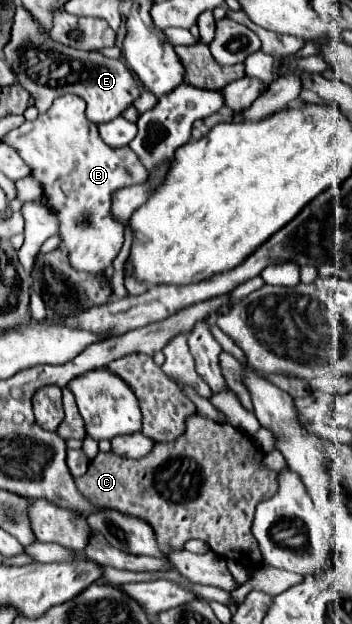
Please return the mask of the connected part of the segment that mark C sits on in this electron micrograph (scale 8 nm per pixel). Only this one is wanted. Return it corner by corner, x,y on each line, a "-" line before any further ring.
193,414
191,418
187,418
187,430
181,438
177,438
175,442
157,442
153,452
143,456
141,460
123,458
113,452
99,452
91,460
89,470
81,478
75,478
75,484
79,486
79,492
83,492
85,498
89,498
89,502
95,502
97,506
117,508
147,520
155,530
157,546
165,556
171,550
181,550
185,542
191,538
203,540
215,554
227,558
227,568
240,586
249,576
247,569
239,562
263,562
259,546
251,536
255,506
271,498
279,486
277,474
261,464
263,454
255,444
251,458
251,444
253,440
237,428

